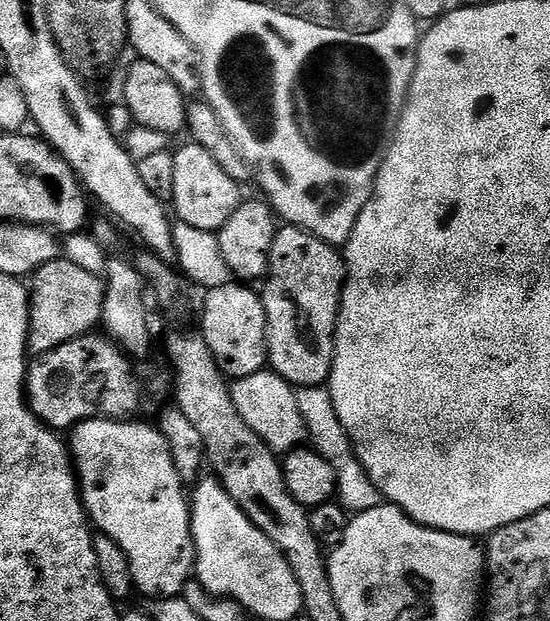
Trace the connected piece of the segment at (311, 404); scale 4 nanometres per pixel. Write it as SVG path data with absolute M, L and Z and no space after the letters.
M300 388L297 392L297 407L301 407L301 415L307 428L307 437L310 444L315 452L320 453L333 467L335 482L339 488L337 494L339 504L351 515L364 513L373 507L384 504L383 492L369 479L365 467L359 462L355 448L351 445L351 440L345 431L345 427L341 427L341 419L337 415L337 407L333 407L330 388Z

